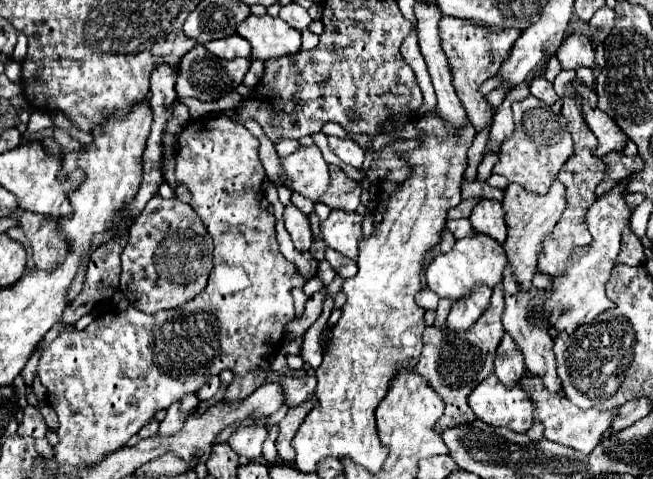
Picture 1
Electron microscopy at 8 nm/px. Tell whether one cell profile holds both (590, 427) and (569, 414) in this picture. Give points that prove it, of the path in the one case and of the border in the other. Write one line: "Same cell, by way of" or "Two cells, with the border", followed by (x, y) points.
Same cell, by way of (578, 424)

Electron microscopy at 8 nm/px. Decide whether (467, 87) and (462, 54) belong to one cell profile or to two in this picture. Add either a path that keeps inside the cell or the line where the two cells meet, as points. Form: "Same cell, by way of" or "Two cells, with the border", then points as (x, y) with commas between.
Same cell, by way of (465, 65)

